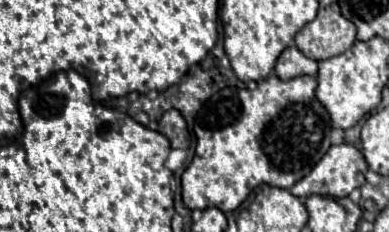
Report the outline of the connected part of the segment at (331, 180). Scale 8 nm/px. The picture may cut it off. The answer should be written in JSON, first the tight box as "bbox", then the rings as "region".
{"bbox":[290,143,368,199],"region":[[[350,143],[332,145],[328,149],[328,153],[316,163],[316,167],[304,179],[300,179],[290,191],[292,191],[292,195],[296,195],[300,199],[306,199],[308,195],[348,197],[356,187],[362,187],[366,183],[366,177],[364,177],[366,171],[368,171],[368,163],[354,145],[350,145]]]}

